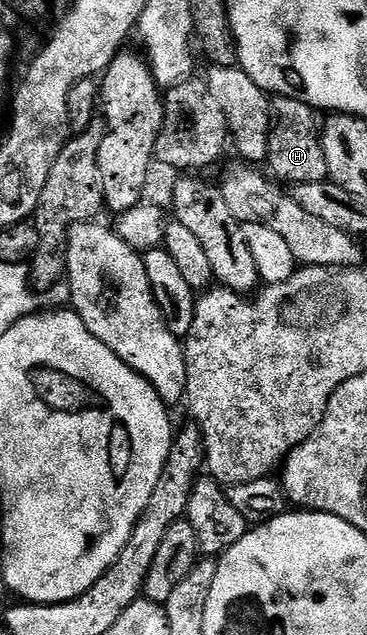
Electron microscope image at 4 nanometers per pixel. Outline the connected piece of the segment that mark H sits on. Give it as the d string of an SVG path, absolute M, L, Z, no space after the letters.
M277 96L272 99L271 109L273 130L269 133L267 166L270 166L268 169L272 177L282 183L289 182L288 184L315 184L326 181L329 173L327 156L323 156L321 143L322 127L319 125L319 118L313 107L294 98Z

